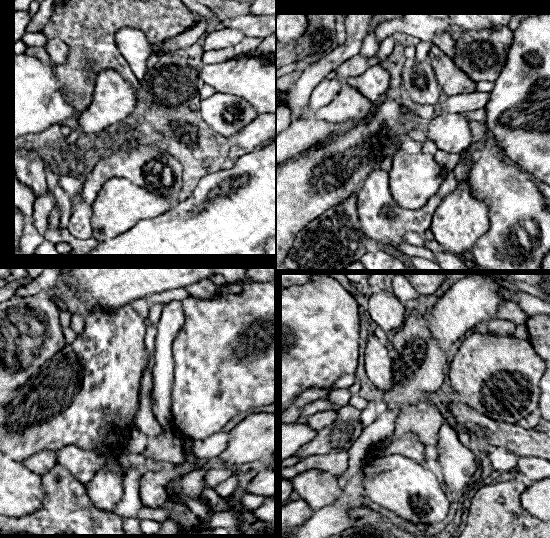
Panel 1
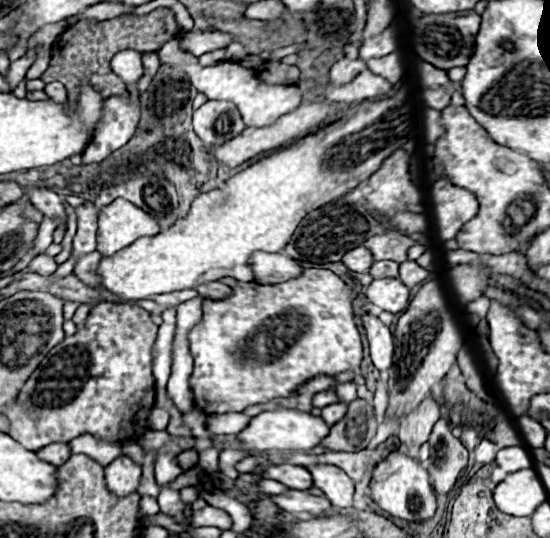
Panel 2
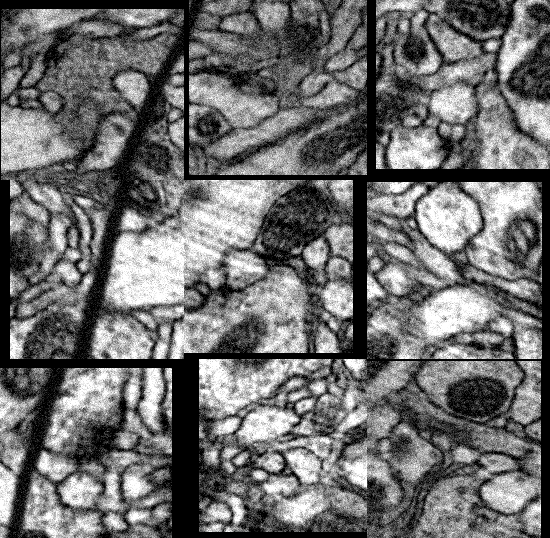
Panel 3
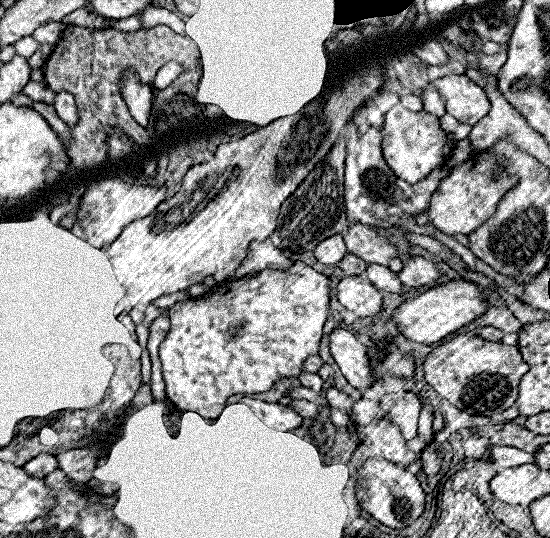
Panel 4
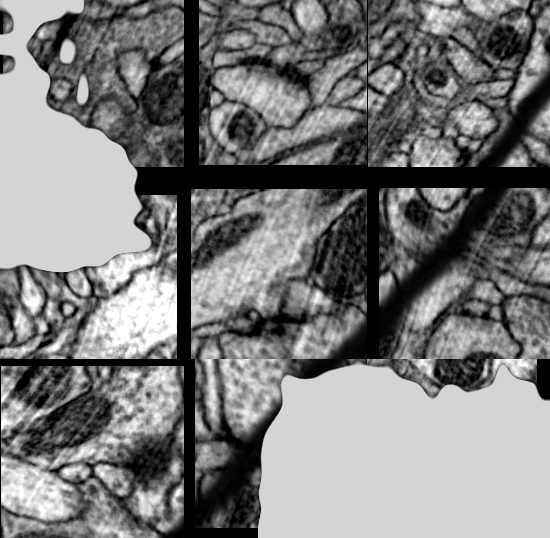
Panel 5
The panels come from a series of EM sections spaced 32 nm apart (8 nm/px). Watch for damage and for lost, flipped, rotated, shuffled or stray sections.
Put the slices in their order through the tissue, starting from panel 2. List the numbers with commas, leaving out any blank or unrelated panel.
2, 3, 1, 5, 4

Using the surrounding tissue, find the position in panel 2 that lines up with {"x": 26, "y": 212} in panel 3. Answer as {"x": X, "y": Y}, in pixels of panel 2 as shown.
{"x": 22, "y": 214}

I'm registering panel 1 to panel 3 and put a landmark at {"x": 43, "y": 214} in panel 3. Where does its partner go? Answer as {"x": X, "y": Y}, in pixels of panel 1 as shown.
{"x": 28, "y": 200}

